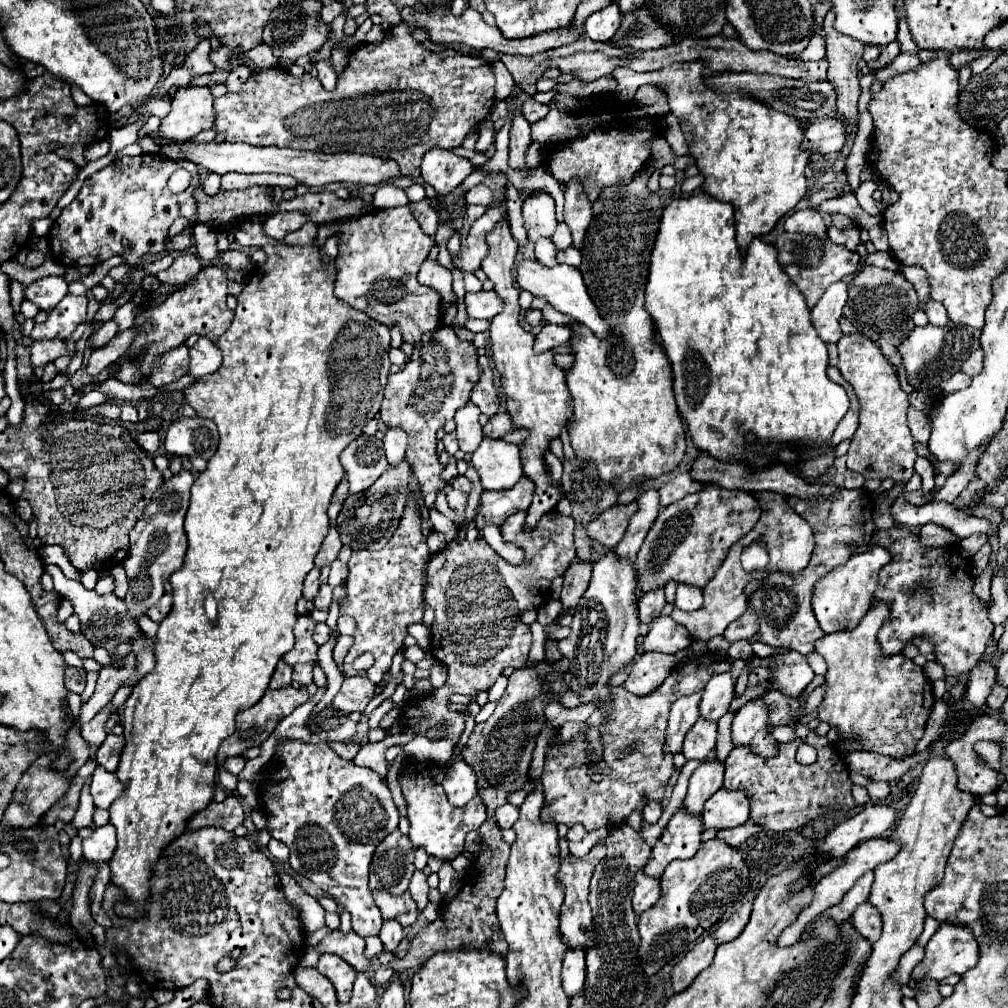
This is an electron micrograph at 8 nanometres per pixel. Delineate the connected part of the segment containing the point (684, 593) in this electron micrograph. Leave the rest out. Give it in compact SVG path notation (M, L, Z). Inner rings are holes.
M681 584L677 588L677 600L675 600L675 606L681 608L681 610L697 610L701 608L703 604L703 594L699 588L693 588L693 586L687 586L687 584Z

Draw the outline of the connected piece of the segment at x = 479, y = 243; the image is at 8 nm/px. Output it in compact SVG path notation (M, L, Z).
M501 202L495 208L489 208L481 218L477 218L471 224L469 234L461 240L459 254L453 258L453 266L455 268L459 268L461 272L475 272L475 270L479 270L479 264L485 258L485 254L487 254L485 236L503 216L505 216L505 202Z

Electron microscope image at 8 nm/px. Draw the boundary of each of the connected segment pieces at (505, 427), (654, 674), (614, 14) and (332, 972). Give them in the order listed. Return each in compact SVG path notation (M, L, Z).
M507 412L495 414L489 418L489 422L483 426L483 438L501 438L505 432L513 430L513 420Z
M645 652L635 658L633 668L623 686L635 696L647 696L649 692L655 692L655 688L663 684L673 666L675 666L675 656Z
M613 2L585 20L585 34L593 42L609 42L613 34L619 30L619 26L621 26L621 12L619 6Z
M321 954L319 962L317 962L317 970L333 982L339 1002L341 1004L349 1002L357 970L353 966L349 966L341 956L335 956L335 954Z

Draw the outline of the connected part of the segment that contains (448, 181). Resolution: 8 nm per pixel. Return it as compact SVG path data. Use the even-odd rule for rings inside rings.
M433 148L423 156L421 178L437 190L439 196L453 192L469 174L473 166L469 160L455 156L451 150Z

